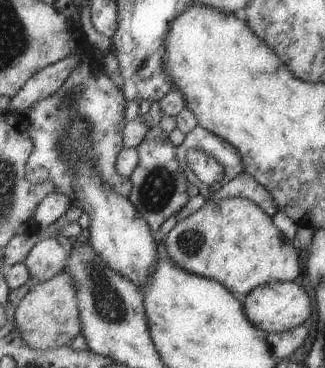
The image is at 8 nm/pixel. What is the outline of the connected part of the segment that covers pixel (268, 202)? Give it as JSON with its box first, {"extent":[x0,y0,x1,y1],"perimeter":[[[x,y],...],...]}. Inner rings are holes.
{"extent":[208,171,279,217],"perimeter":[[[244,171],[225,183],[208,200],[229,197],[248,198],[259,205],[270,217],[279,212],[278,204],[268,189]]]}

